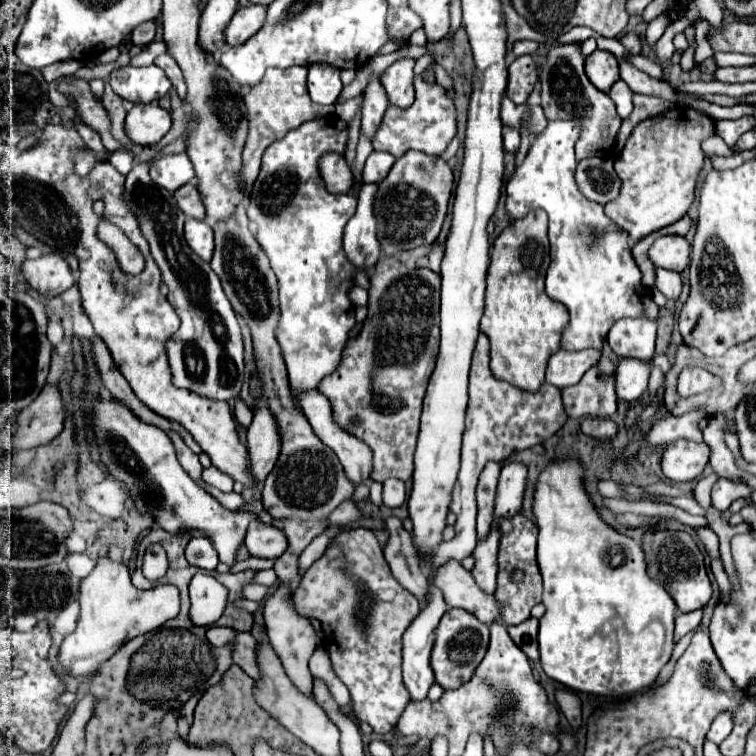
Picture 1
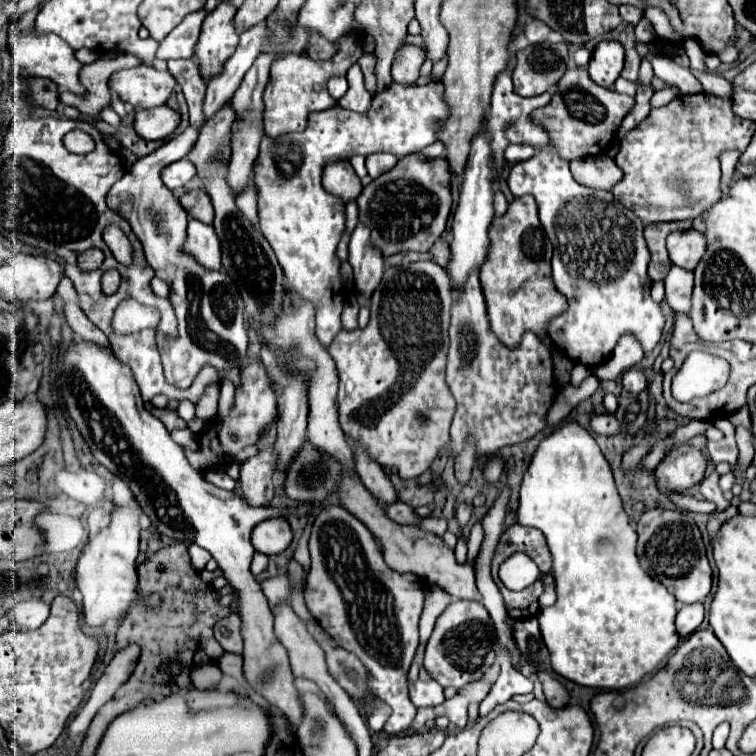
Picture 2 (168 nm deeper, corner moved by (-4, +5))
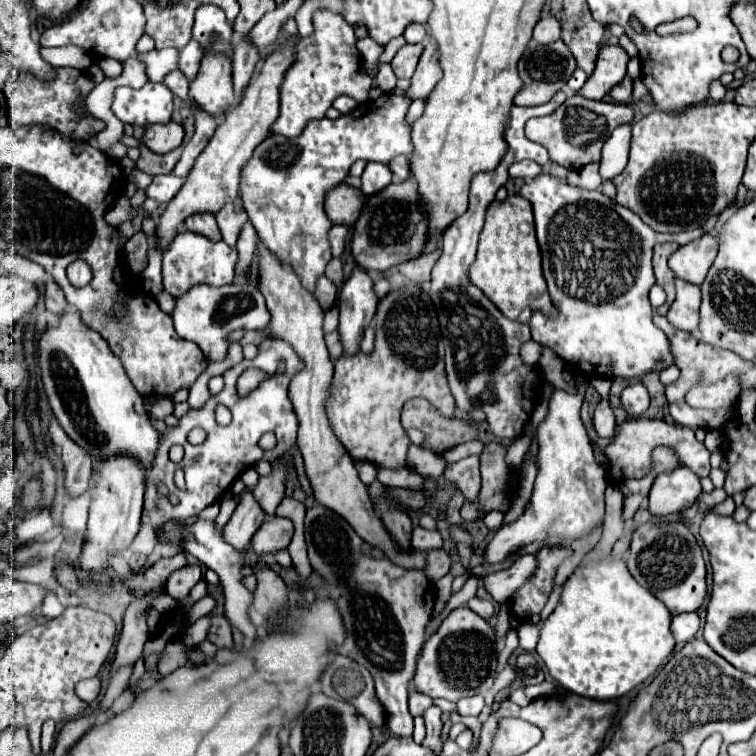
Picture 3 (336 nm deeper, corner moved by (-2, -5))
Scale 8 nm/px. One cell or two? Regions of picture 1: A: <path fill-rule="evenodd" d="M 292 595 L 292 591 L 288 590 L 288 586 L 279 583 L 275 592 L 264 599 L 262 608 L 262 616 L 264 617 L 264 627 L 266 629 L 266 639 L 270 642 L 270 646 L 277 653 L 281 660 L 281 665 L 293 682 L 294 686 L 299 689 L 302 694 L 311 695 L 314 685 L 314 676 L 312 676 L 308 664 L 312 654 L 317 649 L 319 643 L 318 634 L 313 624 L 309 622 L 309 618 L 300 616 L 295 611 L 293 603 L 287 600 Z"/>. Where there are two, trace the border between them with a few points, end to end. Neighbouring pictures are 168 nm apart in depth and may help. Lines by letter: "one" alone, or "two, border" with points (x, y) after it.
A: one

